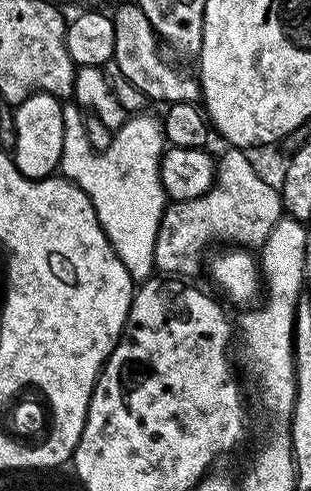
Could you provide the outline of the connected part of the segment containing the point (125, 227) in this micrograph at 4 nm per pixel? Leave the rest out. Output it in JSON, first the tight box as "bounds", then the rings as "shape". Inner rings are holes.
{"bounds":[60,106,168,281],"shape":[[[63,106],[64,113],[64,149],[60,164],[61,178],[75,183],[83,193],[90,196],[92,205],[102,223],[104,233],[120,261],[124,261],[124,269],[136,281],[145,281],[155,274],[154,256],[156,252],[157,234],[160,231],[161,218],[164,217],[168,198],[164,185],[161,184],[161,159],[168,147],[163,134],[163,120],[157,115],[138,115],[127,118],[121,128],[113,132],[110,146],[104,152],[96,152],[88,143],[85,132],[84,115],[77,106]]]}

